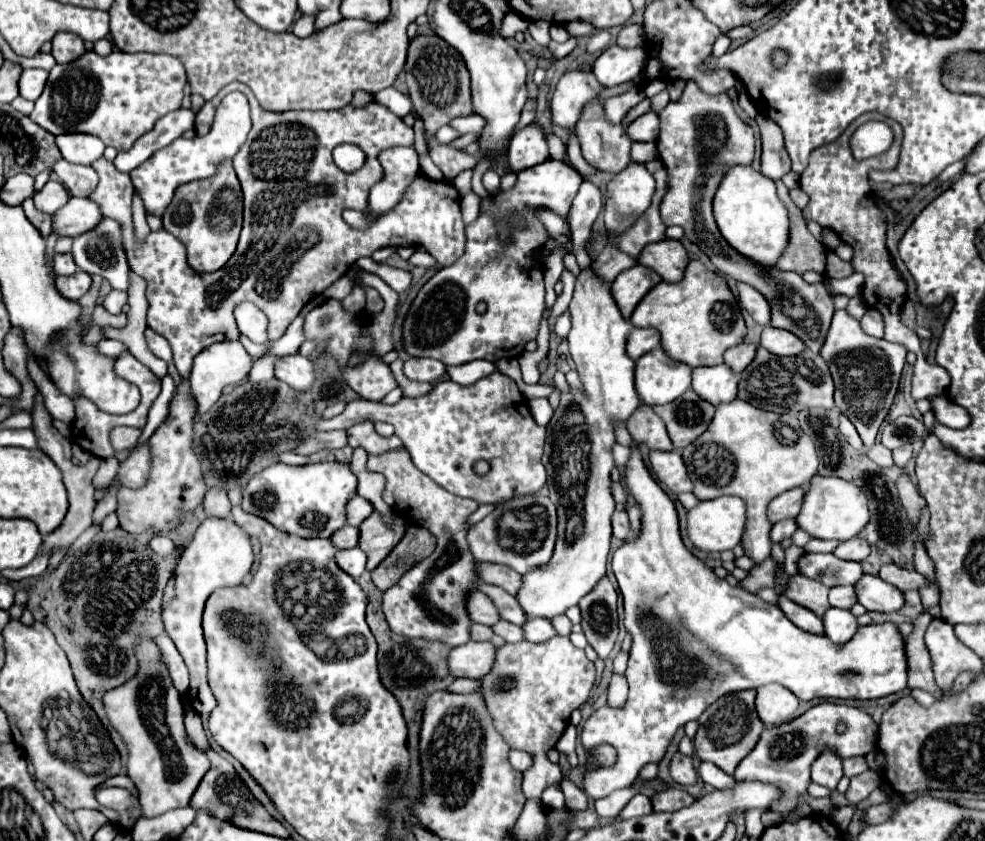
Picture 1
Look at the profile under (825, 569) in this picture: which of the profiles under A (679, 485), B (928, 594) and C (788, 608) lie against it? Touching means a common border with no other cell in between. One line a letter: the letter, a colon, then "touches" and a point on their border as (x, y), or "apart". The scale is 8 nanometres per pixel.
A: apart
B: apart
C: apart

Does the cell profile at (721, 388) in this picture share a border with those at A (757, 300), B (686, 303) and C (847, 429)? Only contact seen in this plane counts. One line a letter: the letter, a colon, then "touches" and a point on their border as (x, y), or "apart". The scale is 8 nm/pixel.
A: apart
B: touches (708, 365)
C: apart

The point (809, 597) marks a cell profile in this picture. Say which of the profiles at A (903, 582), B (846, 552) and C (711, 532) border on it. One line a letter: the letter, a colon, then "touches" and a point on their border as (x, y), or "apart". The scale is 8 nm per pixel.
A: apart
B: apart
C: apart

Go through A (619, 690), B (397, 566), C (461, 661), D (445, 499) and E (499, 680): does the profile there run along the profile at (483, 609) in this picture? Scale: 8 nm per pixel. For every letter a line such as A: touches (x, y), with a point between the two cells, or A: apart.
A: apart
B: apart
C: apart
D: touches (466, 604)
E: apart

